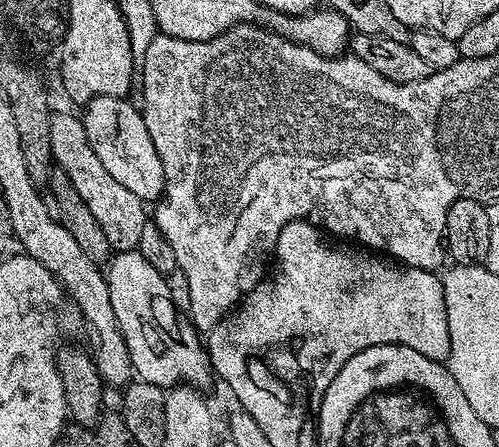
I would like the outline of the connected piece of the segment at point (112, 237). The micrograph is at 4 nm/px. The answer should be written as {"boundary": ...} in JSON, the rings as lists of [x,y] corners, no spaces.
{"boundary":[[[56,112],[50,122],[50,150],[55,167],[74,182],[74,190],[82,197],[82,202],[98,218],[102,230],[106,233],[106,242],[110,242],[113,253],[137,250],[141,241],[142,228],[150,220],[144,213],[146,204],[132,191],[113,179],[102,166],[101,159],[94,154],[93,147],[86,136],[83,119],[79,115],[71,116],[68,112]]]}

